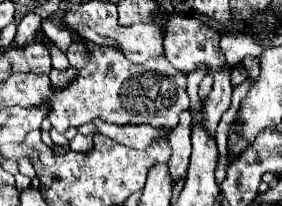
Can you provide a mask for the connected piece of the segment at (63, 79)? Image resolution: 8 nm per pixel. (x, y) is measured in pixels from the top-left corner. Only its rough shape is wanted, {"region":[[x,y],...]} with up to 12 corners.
{"region":[[76,69],[58,71],[48,75],[56,89],[68,87],[74,79]]}

